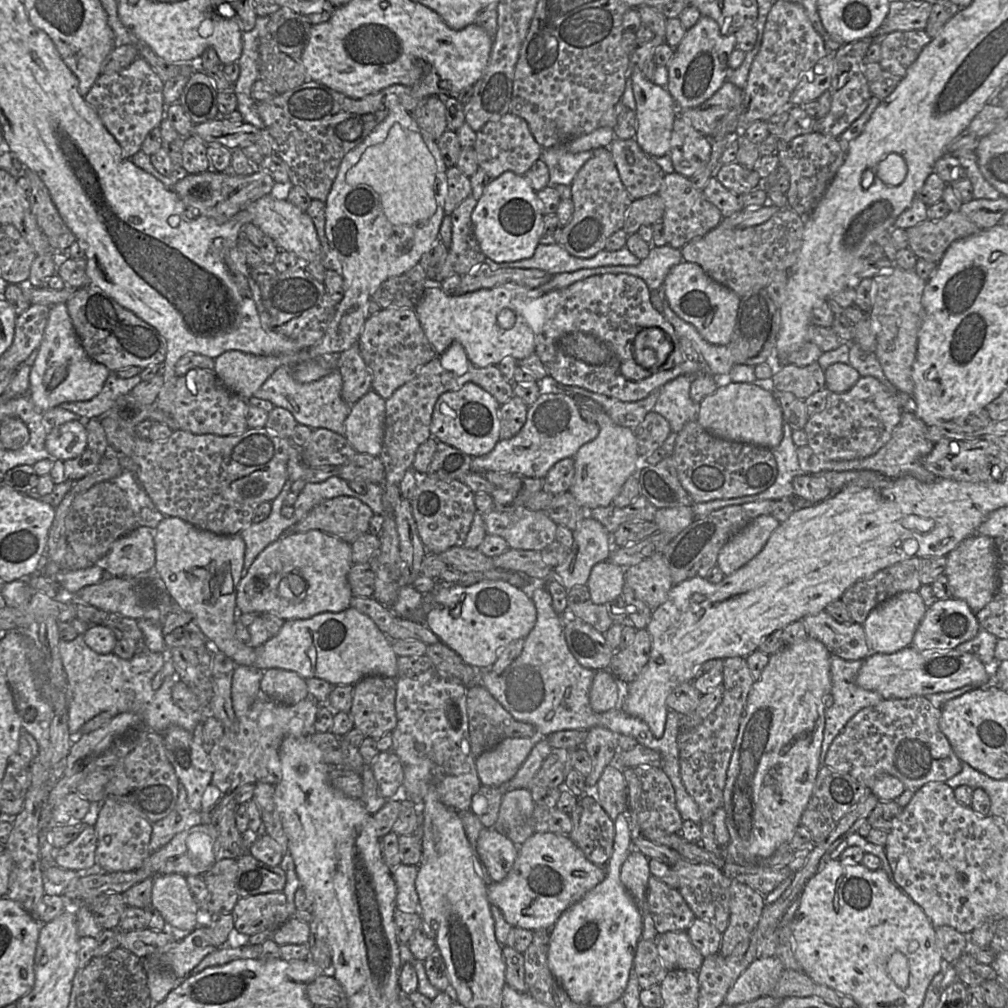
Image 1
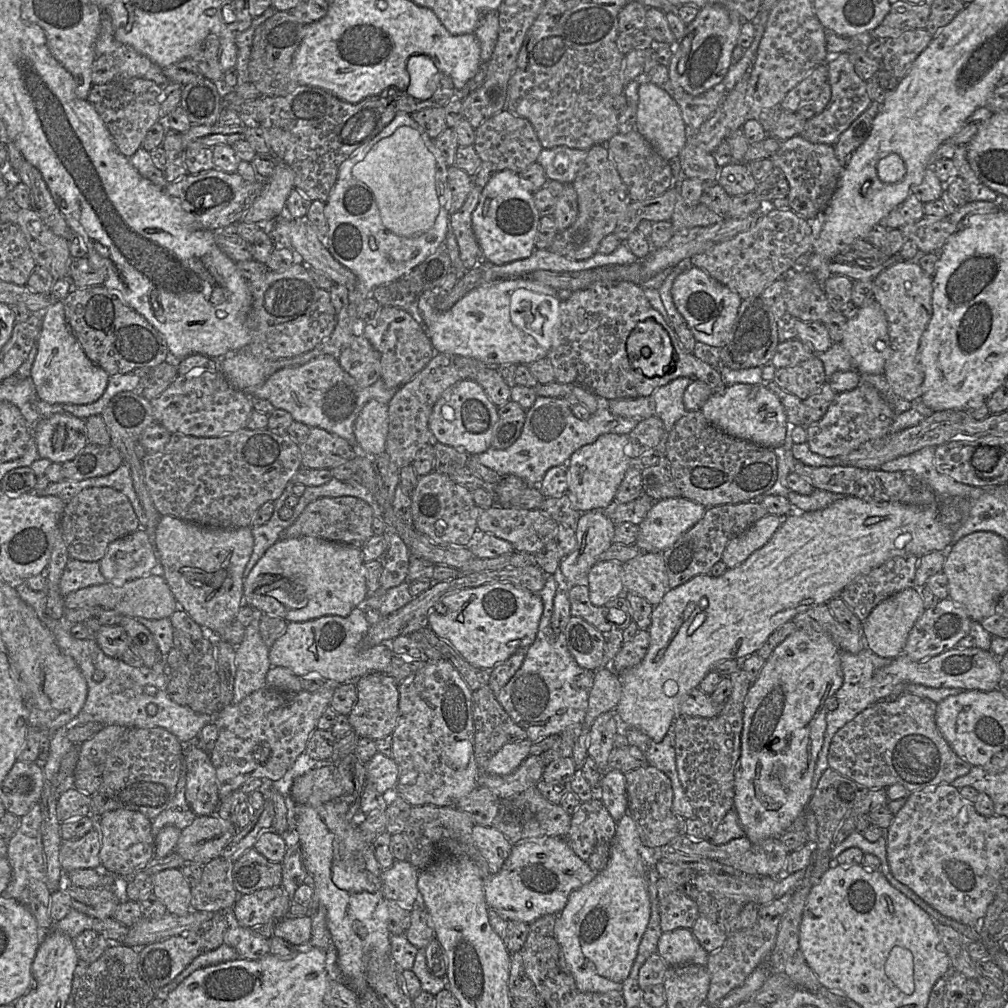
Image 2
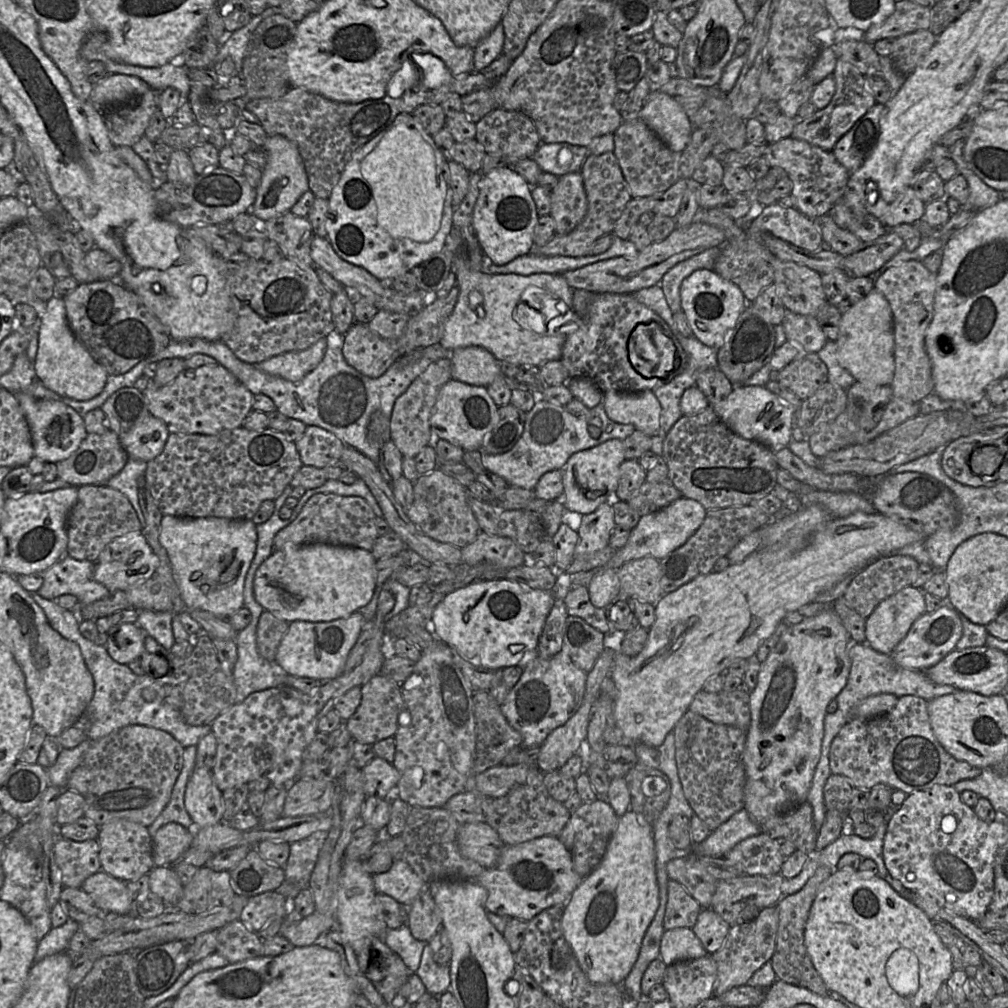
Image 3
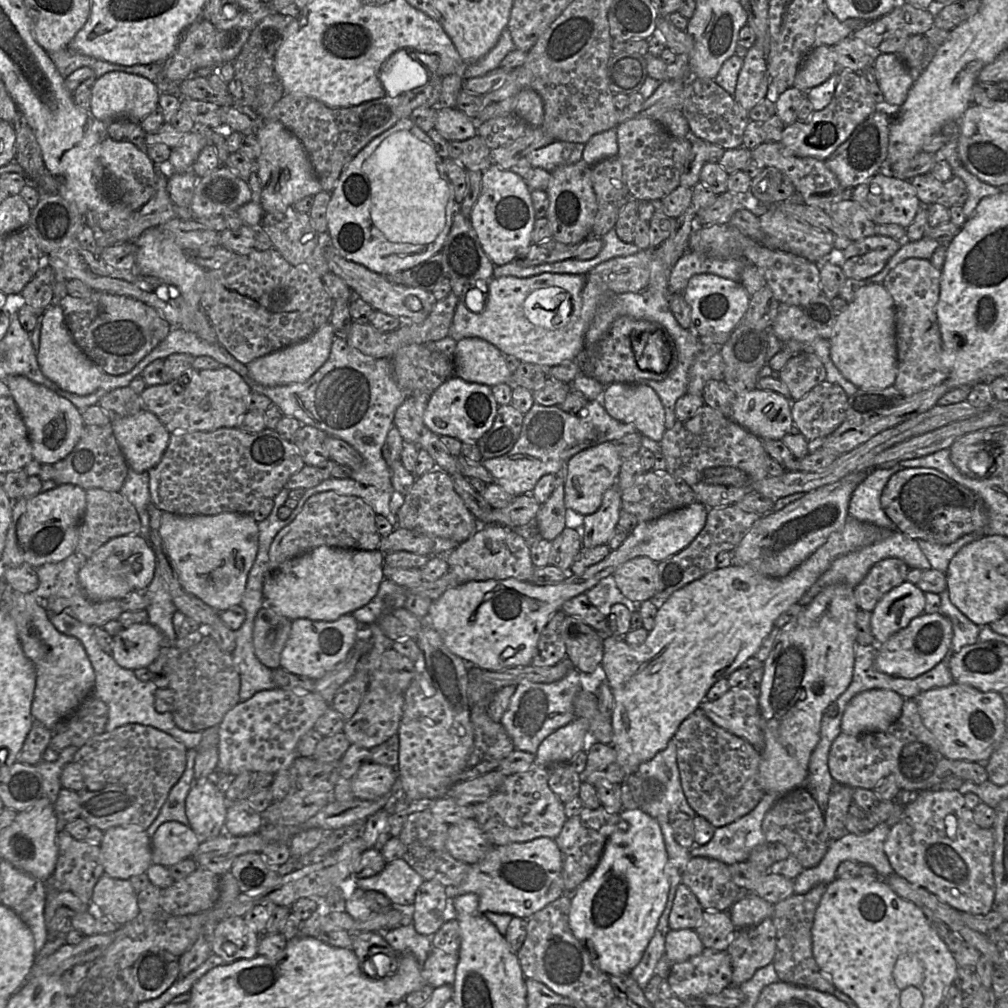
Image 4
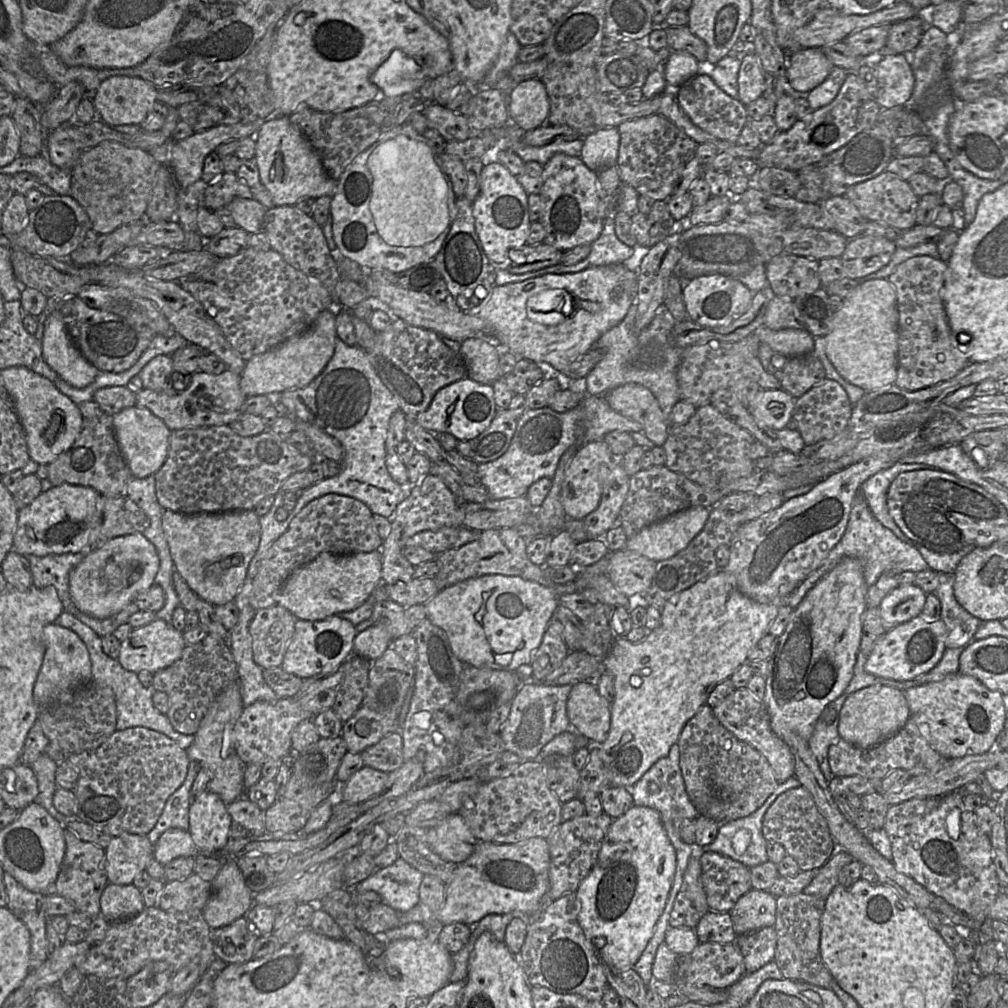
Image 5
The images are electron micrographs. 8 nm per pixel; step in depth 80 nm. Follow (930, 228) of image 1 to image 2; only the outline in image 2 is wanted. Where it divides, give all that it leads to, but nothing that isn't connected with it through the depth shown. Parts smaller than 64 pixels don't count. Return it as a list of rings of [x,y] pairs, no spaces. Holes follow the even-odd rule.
[[[949,216],[942,219],[922,219],[906,224],[900,228],[905,241],[911,240],[917,245],[919,251],[939,253],[948,238],[956,232],[956,226],[950,221]]]

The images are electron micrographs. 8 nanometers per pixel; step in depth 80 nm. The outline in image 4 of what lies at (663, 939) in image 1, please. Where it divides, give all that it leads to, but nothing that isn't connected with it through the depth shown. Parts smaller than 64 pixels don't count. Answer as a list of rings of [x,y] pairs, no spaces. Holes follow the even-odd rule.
[[[670,929],[665,937],[664,955],[673,964],[701,954],[704,948],[694,929]]]

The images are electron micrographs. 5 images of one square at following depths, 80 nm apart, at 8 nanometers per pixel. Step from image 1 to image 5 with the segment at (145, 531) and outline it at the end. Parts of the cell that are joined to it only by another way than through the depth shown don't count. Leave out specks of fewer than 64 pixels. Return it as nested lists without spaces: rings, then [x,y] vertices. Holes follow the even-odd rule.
[[[140,532],[113,537],[100,547],[87,550],[84,558],[69,574],[69,591],[76,608],[96,618],[109,617],[125,605],[133,602],[140,593],[154,583],[159,568],[159,558],[155,546]]]

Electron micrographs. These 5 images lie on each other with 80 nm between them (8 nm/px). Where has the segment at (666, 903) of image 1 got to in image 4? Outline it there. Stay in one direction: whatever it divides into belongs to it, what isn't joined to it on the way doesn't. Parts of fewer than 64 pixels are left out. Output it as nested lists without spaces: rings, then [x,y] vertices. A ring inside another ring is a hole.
[[[683,883],[676,889],[676,895],[669,915],[669,928],[695,929],[701,921],[704,909],[692,891]]]

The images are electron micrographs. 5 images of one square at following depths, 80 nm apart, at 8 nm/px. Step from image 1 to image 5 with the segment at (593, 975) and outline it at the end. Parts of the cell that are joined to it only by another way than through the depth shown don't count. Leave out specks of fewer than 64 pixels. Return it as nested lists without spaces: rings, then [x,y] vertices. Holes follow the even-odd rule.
[[[632,805],[622,816],[613,820],[600,849],[597,862],[591,872],[580,883],[576,896],[579,902],[578,922],[584,931],[586,938],[592,944],[598,957],[602,962],[606,962],[618,969],[626,970],[633,968],[643,954],[646,946],[651,940],[656,924],[666,906],[676,871],[676,850],[667,836],[667,832],[662,824],[658,811],[643,806]]]

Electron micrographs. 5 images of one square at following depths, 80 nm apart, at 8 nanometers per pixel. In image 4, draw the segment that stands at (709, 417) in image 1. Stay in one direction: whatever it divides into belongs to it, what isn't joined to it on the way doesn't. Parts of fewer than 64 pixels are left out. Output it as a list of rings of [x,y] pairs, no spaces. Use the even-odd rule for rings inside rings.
[[[756,388],[736,396],[731,419],[761,440],[781,440],[793,426],[791,400]]]

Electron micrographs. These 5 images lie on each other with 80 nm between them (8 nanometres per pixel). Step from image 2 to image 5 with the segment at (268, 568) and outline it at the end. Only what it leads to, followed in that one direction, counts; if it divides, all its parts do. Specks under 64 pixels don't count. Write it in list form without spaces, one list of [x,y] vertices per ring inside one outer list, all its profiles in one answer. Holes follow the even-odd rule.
[[[379,550],[347,555],[320,553],[311,562],[295,569],[284,582],[278,593],[277,605],[289,610],[297,619],[318,621],[352,611],[361,606],[381,582],[382,557]]]

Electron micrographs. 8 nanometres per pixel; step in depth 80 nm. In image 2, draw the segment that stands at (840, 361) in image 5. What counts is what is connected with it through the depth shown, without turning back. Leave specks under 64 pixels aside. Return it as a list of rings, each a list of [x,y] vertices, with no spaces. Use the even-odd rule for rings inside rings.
[[[876,300],[859,308],[857,314],[847,320],[841,343],[851,356],[857,372],[884,373],[891,347],[887,318]]]

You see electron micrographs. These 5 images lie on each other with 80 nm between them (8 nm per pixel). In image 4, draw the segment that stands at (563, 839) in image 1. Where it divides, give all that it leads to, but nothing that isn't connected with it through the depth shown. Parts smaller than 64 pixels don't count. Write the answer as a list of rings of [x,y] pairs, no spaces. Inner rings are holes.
[[[539,837],[527,842],[509,843],[503,846],[493,846],[479,862],[472,864],[464,879],[456,886],[446,887],[449,900],[467,893],[475,893],[479,897],[478,911],[498,914],[510,914],[522,919],[530,918],[551,902],[561,897],[564,892],[563,855],[555,840],[549,837]]]

